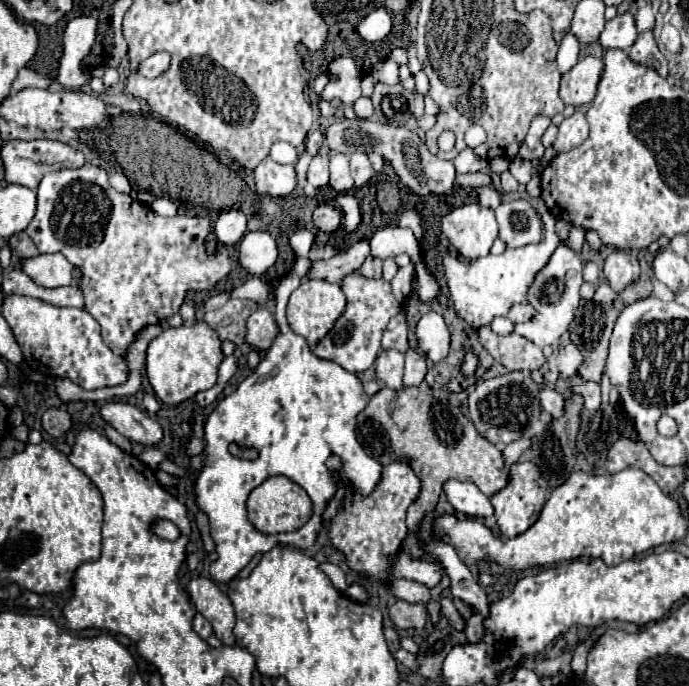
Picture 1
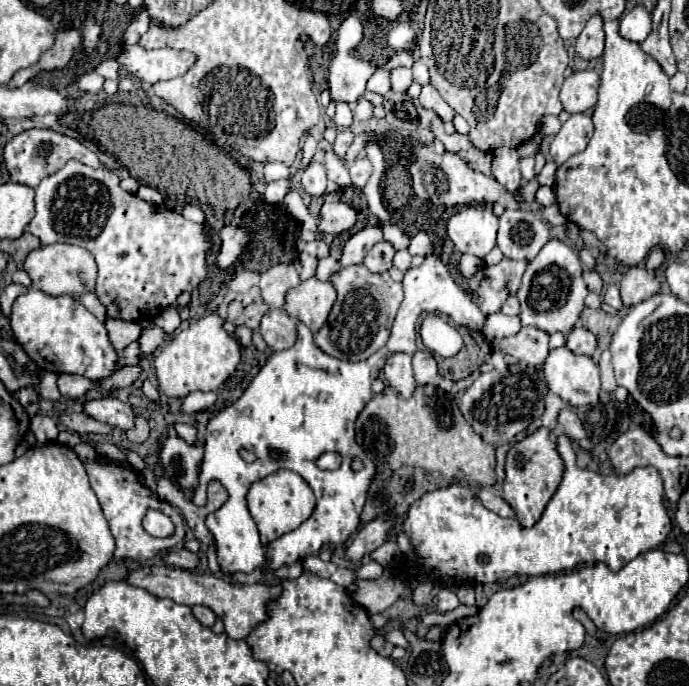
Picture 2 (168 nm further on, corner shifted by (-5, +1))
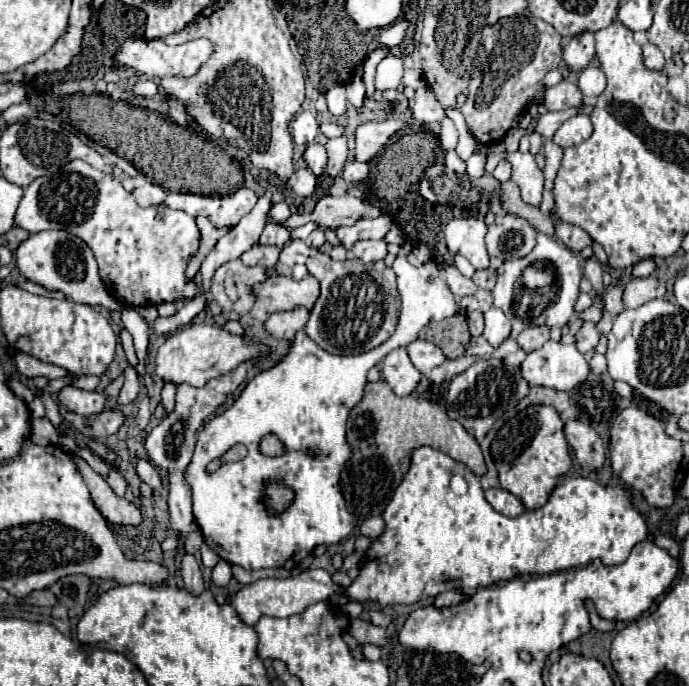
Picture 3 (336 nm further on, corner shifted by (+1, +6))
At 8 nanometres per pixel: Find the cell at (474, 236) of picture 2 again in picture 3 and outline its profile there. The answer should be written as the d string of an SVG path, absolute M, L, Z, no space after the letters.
M456 217L444 229L444 239L450 253L464 255L474 269L488 269L488 253L484 245L486 235L484 219L476 217Z

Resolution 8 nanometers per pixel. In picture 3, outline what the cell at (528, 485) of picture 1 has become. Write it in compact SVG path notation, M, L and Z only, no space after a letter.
M528 407L520 411L496 433L490 451L500 475L500 487L518 497L526 509L542 507L558 477L568 473L572 465L562 421L554 407Z

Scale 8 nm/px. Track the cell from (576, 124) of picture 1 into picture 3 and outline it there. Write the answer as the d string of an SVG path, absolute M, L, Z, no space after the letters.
M578 113L560 125L560 129L554 133L554 143L566 149L586 141L590 135L592 135L590 117L586 113Z

